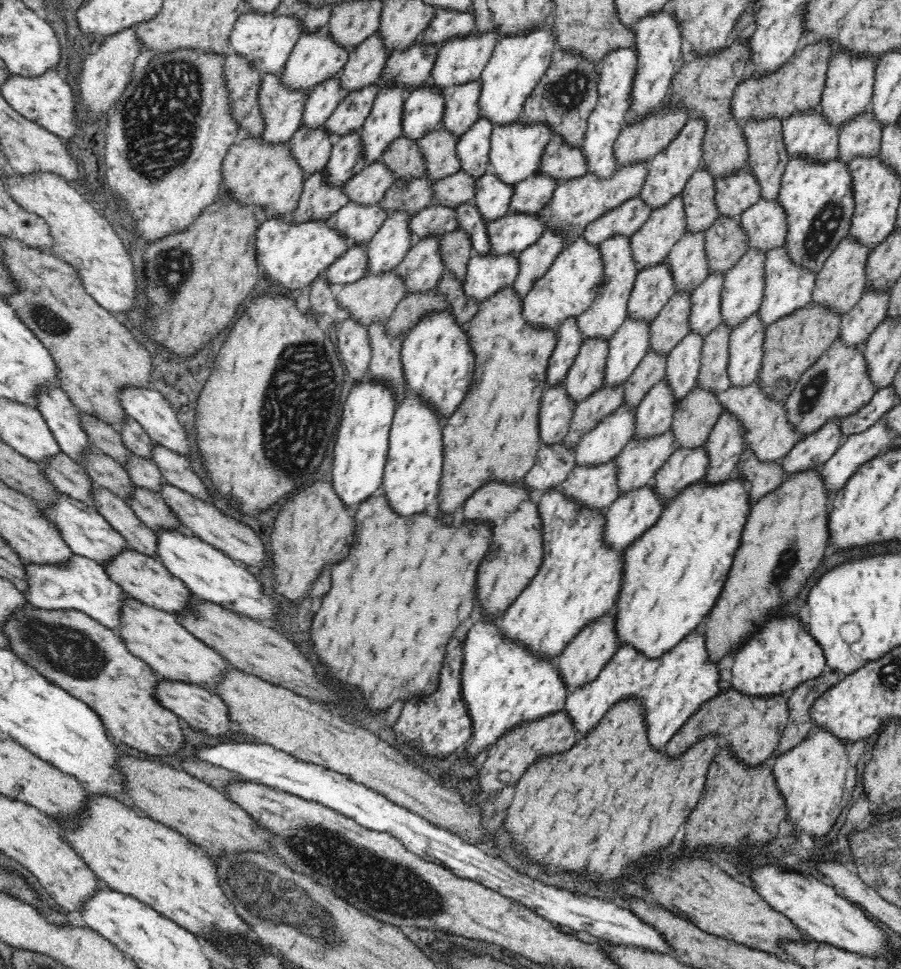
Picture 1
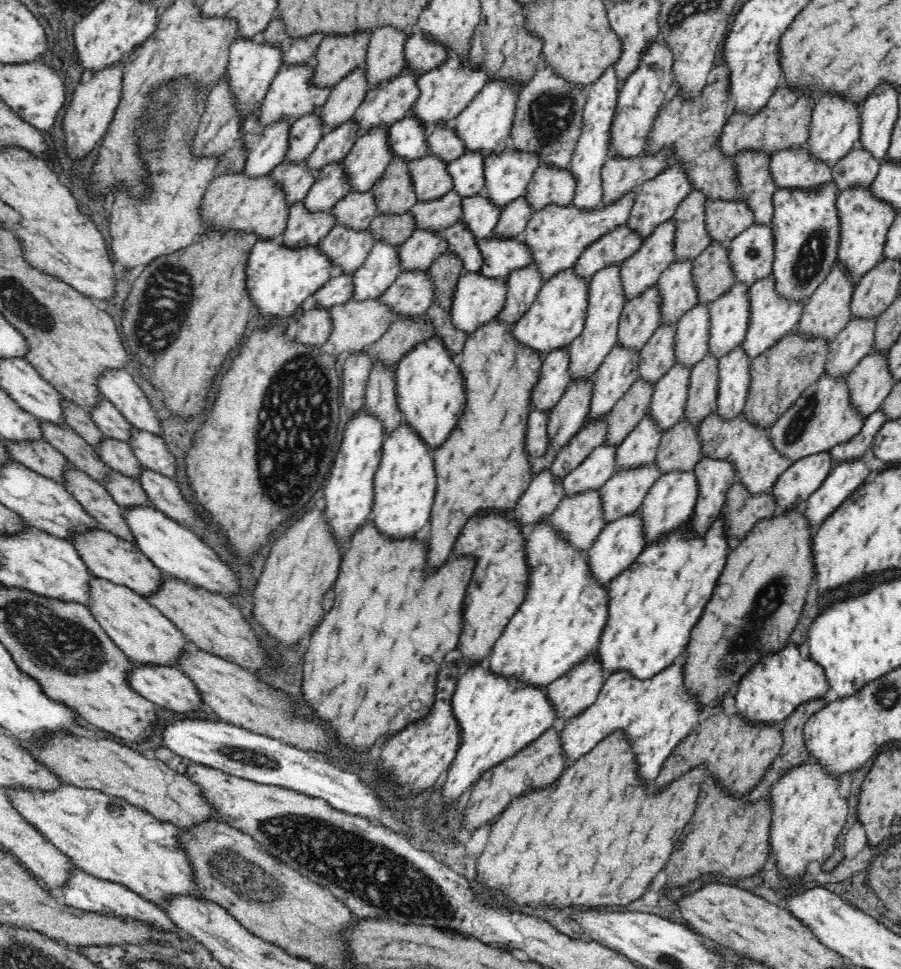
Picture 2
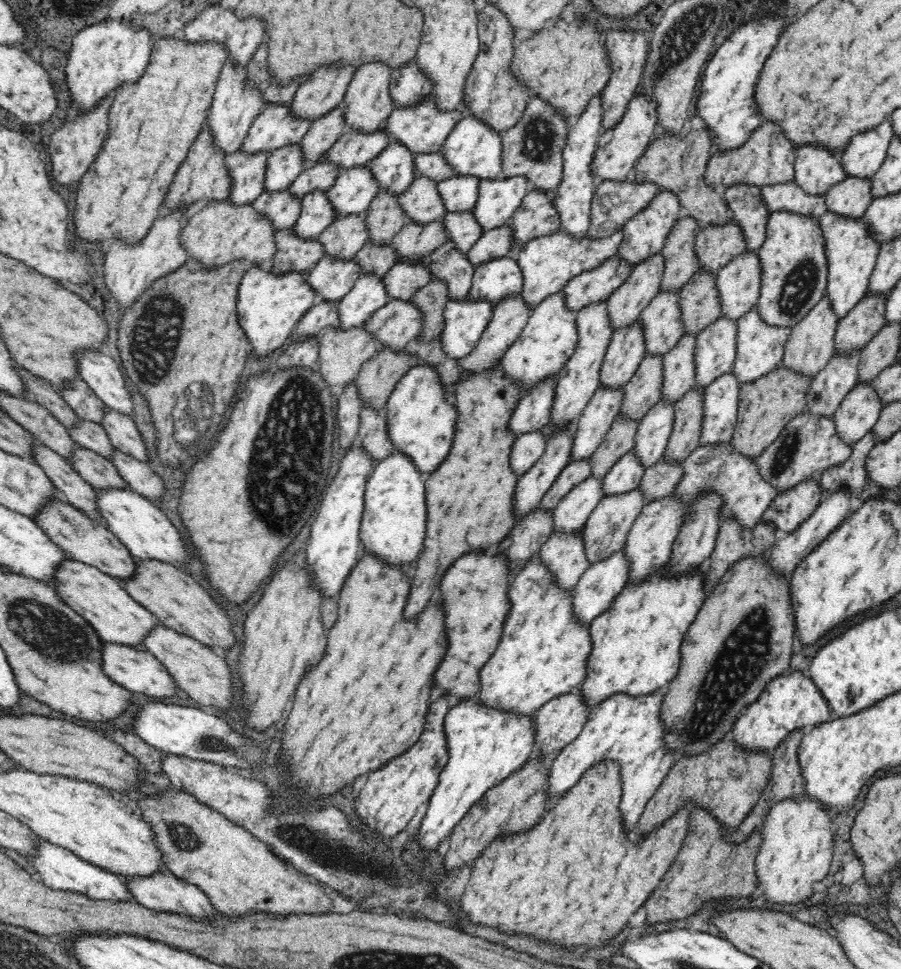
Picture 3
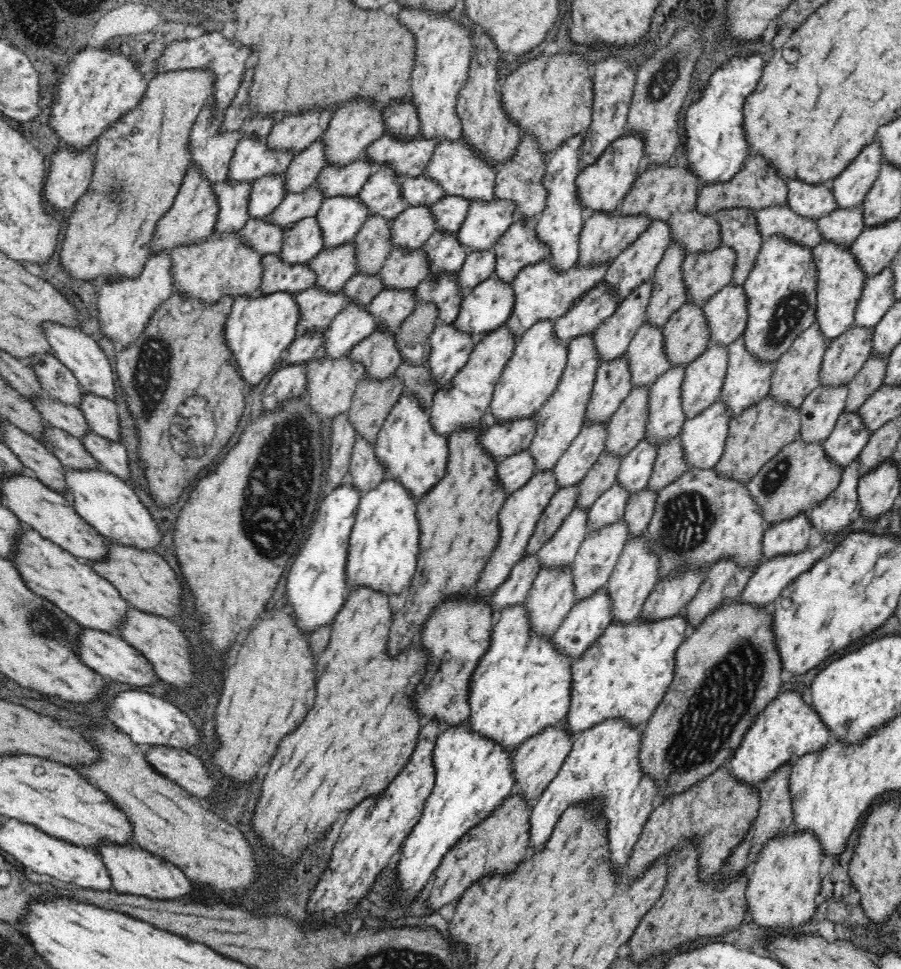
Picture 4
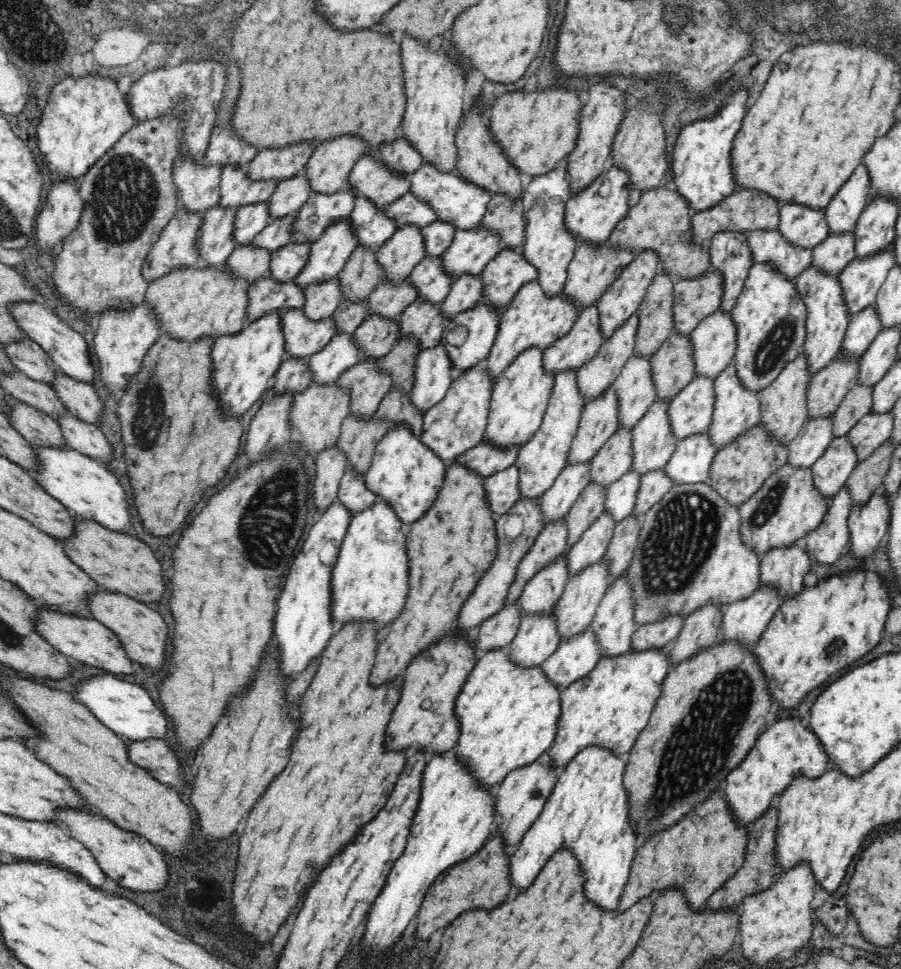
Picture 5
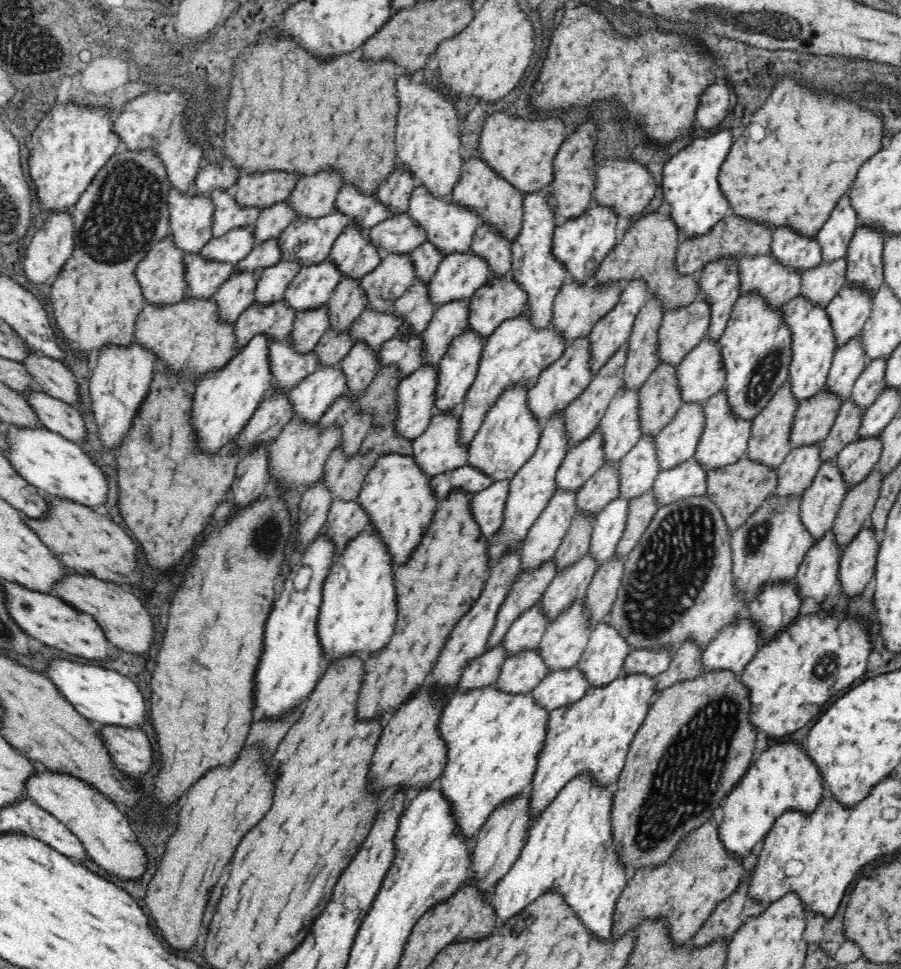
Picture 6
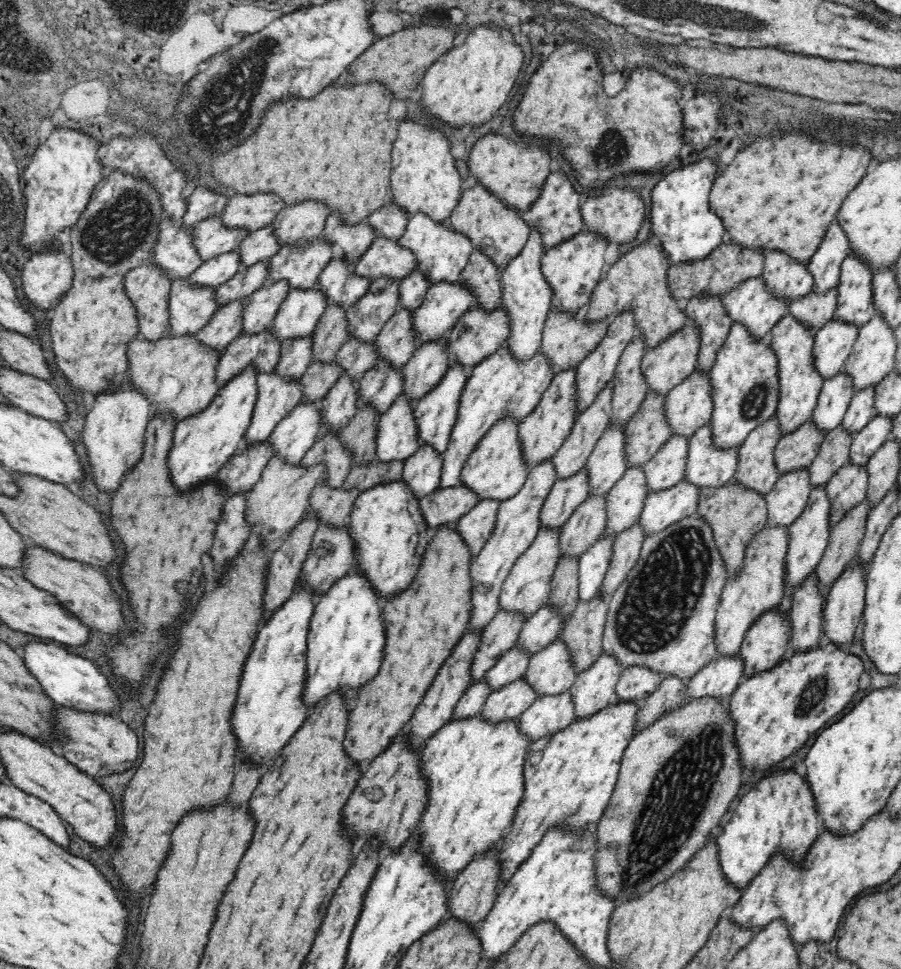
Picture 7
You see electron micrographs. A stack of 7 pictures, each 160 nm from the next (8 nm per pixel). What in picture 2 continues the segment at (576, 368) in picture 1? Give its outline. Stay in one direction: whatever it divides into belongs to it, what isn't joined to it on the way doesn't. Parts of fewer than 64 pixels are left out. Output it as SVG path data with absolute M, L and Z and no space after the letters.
M593 380L569 383L558 404L548 412L548 448L541 457L530 464L530 477L542 471L550 471L557 454L575 437L586 424L592 396Z

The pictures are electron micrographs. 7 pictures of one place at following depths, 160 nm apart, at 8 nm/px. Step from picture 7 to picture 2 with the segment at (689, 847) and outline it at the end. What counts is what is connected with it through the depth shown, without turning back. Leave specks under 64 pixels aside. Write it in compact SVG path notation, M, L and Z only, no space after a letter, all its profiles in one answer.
M803 508L776 516L772 520L758 522L750 534L731 548L726 558L722 575L716 586L730 586L730 594L713 594L706 603L704 612L696 626L692 628L687 645L688 657L682 666L684 671L684 691L696 699L698 711L709 708L711 713L722 710L723 700L730 694L732 686L738 686L743 676L758 662L774 656L788 648L790 636L802 613L806 592L812 584L814 573L813 539L808 520L803 516Z

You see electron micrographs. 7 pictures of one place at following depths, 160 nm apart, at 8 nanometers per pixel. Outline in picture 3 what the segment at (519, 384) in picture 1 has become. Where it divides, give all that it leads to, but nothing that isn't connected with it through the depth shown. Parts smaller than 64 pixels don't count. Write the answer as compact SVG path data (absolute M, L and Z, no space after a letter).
M500 364L485 373L472 373L457 384L454 405L458 424L454 446L446 460L424 482L428 510L426 542L406 602L406 620L426 608L438 582L458 556L478 550L482 550L482 554L489 552L513 530L514 493L519 478L514 475L509 461L515 438L506 428L520 399L518 385L504 377Z

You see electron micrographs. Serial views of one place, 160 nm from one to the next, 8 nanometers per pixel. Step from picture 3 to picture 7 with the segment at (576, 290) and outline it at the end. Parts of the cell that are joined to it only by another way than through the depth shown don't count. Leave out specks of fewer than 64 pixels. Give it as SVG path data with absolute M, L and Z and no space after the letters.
M576 370L560 371L554 375L551 385L539 400L540 406L518 425L518 439L520 439L522 457L528 465L528 470L542 461L552 461L570 434L576 420L574 392L576 392Z

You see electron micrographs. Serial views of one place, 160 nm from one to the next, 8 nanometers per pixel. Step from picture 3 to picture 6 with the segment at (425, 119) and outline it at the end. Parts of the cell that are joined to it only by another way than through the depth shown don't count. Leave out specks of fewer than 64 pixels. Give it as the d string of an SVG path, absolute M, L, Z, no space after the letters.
M354 186L340 188L334 210L348 217L348 225L356 225L366 233L391 217L386 205L380 205L374 195L362 195Z

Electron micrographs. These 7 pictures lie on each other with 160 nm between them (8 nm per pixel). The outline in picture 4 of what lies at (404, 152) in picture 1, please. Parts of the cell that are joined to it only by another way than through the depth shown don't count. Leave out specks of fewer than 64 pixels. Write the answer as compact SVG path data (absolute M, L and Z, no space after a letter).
M370 215L354 240L356 273L358 275L380 274L386 257L392 248L390 228L392 223L380 215Z

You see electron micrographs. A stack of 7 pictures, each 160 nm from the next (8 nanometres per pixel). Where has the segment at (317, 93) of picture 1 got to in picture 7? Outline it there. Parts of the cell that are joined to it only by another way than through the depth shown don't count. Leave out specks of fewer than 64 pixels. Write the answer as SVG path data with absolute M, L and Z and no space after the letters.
M237 250L215 256L201 265L189 276L190 287L206 287L216 290L228 282L242 266Z

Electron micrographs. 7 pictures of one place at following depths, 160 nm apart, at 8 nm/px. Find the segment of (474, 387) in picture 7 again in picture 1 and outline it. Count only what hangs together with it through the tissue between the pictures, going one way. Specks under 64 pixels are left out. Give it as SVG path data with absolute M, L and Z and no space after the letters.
M634 164L626 166L610 178L610 180L599 180L592 174L586 174L576 180L560 182L552 194L552 200L544 206L544 213L537 214L538 219L542 219L544 230L558 233L564 237L562 251L567 249L578 237L583 236L583 232L597 218L611 210L621 207L627 200L639 196L646 176L648 175L647 164Z

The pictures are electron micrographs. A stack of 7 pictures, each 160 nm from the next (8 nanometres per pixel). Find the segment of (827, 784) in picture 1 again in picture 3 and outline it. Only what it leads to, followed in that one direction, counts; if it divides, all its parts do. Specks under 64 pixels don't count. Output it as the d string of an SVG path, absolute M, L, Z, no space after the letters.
M804 796L800 799L784 799L778 801L766 815L761 830L762 844L755 858L754 873L756 873L756 886L764 888L763 897L768 904L788 906L798 905L814 894L812 884L820 882L827 874L832 862L832 848L834 848L834 834L830 830L832 816L824 809L822 803L812 801Z

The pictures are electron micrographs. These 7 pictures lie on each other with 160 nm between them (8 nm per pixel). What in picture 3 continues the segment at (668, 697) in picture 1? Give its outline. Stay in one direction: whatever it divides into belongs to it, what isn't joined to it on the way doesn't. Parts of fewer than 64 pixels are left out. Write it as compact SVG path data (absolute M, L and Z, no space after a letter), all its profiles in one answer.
M666 688L658 689L643 697L630 697L624 693L589 708L588 719L580 734L568 743L549 764L548 807L554 804L594 765L616 761L620 767L622 802L620 812L626 832L634 832L646 804L660 788L664 777L673 767L678 754L664 747L664 721L660 719L660 706Z

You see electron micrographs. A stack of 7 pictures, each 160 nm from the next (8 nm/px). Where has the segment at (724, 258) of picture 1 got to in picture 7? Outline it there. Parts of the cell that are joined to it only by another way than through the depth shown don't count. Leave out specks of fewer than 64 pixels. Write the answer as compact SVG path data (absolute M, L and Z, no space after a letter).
M648 392L638 412L624 428L624 463L626 470L642 467L664 446L672 435L664 419L665 399Z

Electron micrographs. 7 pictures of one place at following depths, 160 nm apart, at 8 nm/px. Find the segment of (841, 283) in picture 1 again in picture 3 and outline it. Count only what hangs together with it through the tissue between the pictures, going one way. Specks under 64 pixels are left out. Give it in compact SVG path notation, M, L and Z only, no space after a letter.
M826 296L815 304L810 310L810 314L804 317L794 328L791 328L788 334L788 340L784 344L784 354L781 362L782 367L798 373L800 377L808 377L812 380L833 357L834 334L839 323L838 317L835 317L830 301Z

